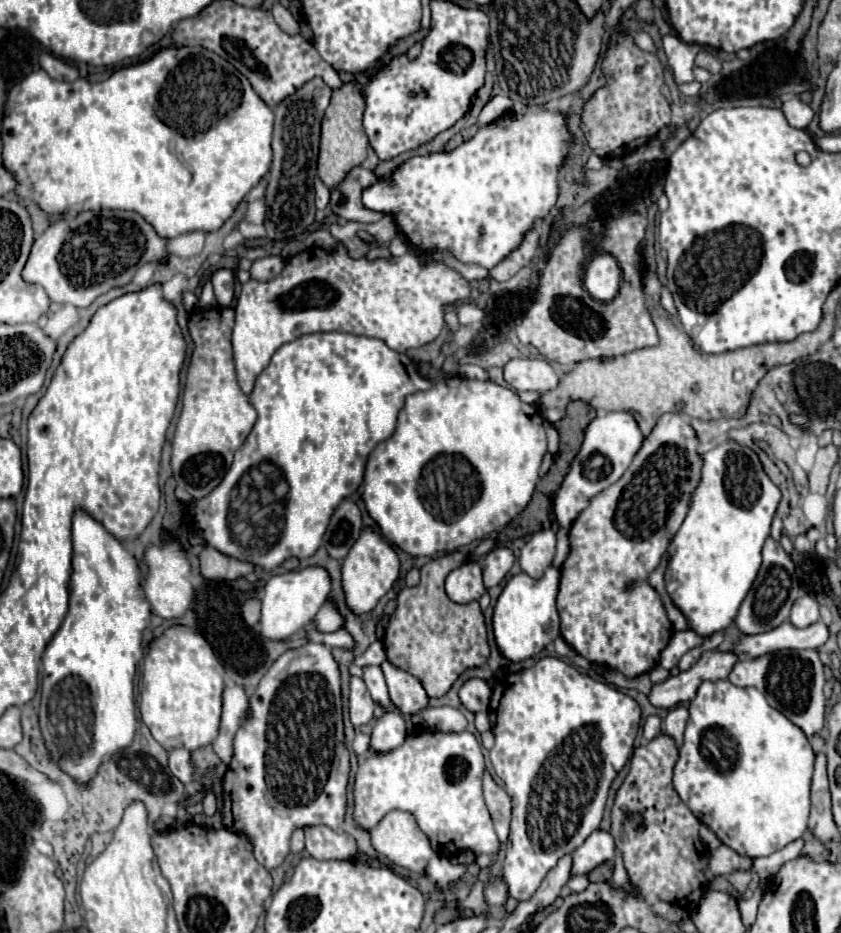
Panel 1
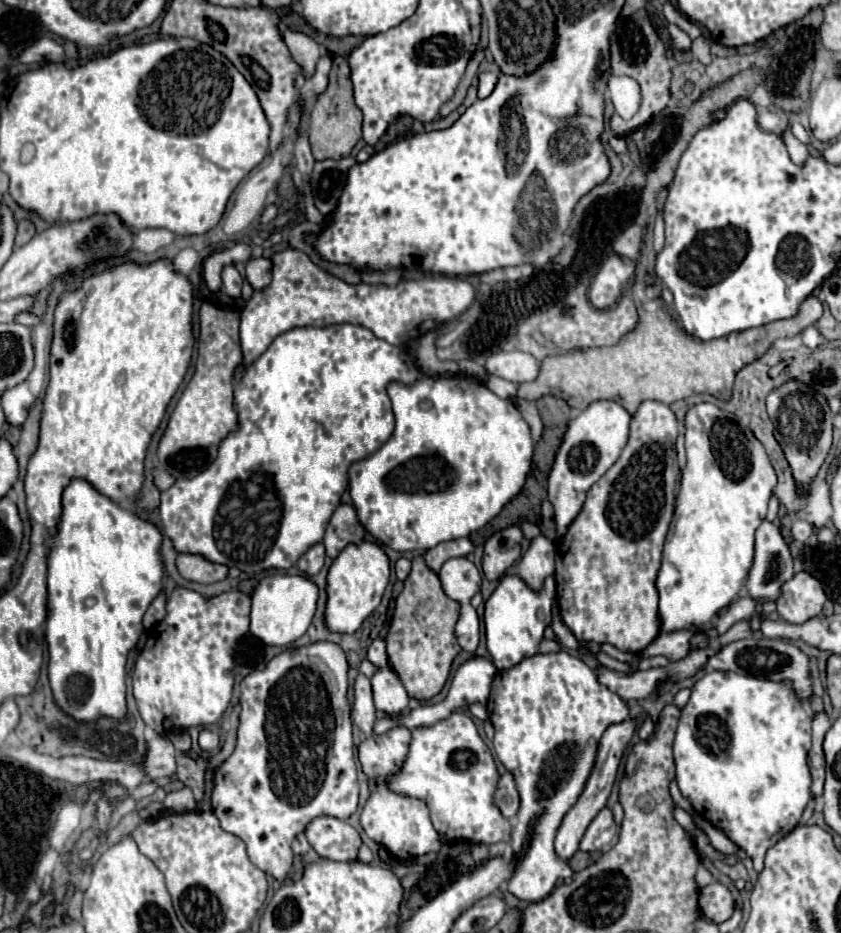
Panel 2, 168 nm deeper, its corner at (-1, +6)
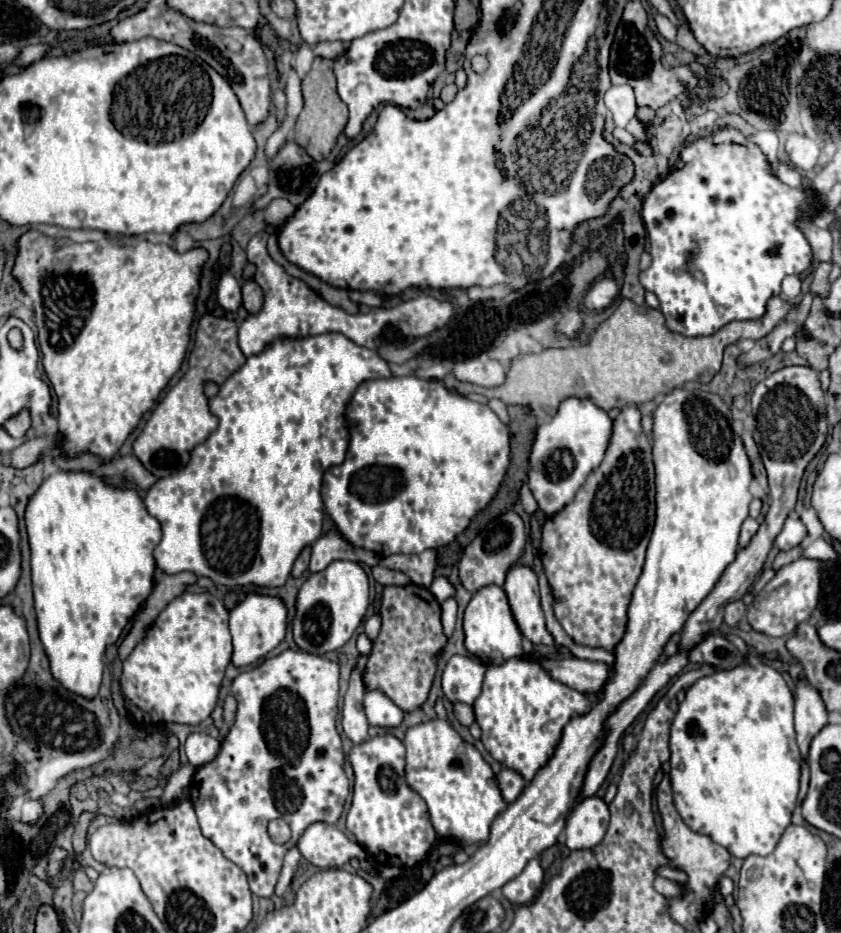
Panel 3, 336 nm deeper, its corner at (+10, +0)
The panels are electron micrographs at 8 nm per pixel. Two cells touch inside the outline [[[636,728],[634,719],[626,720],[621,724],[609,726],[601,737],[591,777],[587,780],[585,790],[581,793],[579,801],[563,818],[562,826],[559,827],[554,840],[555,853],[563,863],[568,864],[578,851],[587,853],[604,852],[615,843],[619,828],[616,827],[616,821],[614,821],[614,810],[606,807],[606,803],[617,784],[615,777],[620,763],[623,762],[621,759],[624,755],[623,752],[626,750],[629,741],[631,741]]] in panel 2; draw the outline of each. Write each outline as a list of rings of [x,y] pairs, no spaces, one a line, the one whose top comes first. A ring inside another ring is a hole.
[[[634,719],[626,720],[625,722],[621,722],[621,724],[609,726],[601,737],[595,767],[593,772],[591,772],[591,777],[587,780],[585,790],[581,793],[579,801],[575,803],[575,806],[573,806],[573,808],[567,812],[566,817],[563,818],[562,826],[559,827],[554,840],[555,853],[563,863],[568,864],[575,853],[580,851],[579,845],[581,839],[583,839],[589,824],[591,824],[595,816],[606,807],[607,799],[609,799],[610,793],[617,784],[615,777],[620,763],[623,762],[621,759],[624,755],[623,752],[626,750],[629,741],[631,741],[636,728],[636,721]]]
[[[603,808],[589,824],[583,839],[579,845],[582,852],[604,852],[615,843],[619,828],[614,821],[614,810]]]

